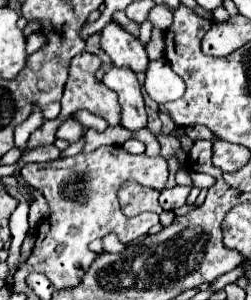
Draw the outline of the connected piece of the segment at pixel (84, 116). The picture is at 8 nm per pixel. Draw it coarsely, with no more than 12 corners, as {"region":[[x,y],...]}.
{"region":[[86,110],[72,116],[84,127],[103,132],[108,127],[104,119]]}

